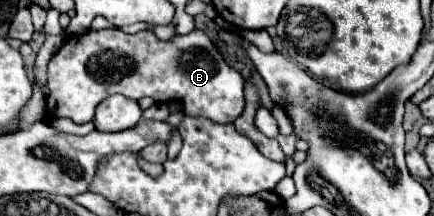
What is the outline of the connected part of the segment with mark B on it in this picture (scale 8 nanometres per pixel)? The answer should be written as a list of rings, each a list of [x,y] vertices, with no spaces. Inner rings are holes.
[[[117,28],[89,30],[81,36],[67,38],[63,48],[51,58],[47,76],[51,90],[47,96],[49,116],[67,116],[77,124],[93,120],[99,102],[111,94],[123,94],[133,100],[151,96],[155,102],[183,102],[189,116],[205,116],[217,124],[235,122],[245,108],[243,78],[221,58],[213,42],[201,30],[193,30],[187,36],[177,36],[167,42],[157,40],[151,30],[141,30],[137,34],[125,34]]]

